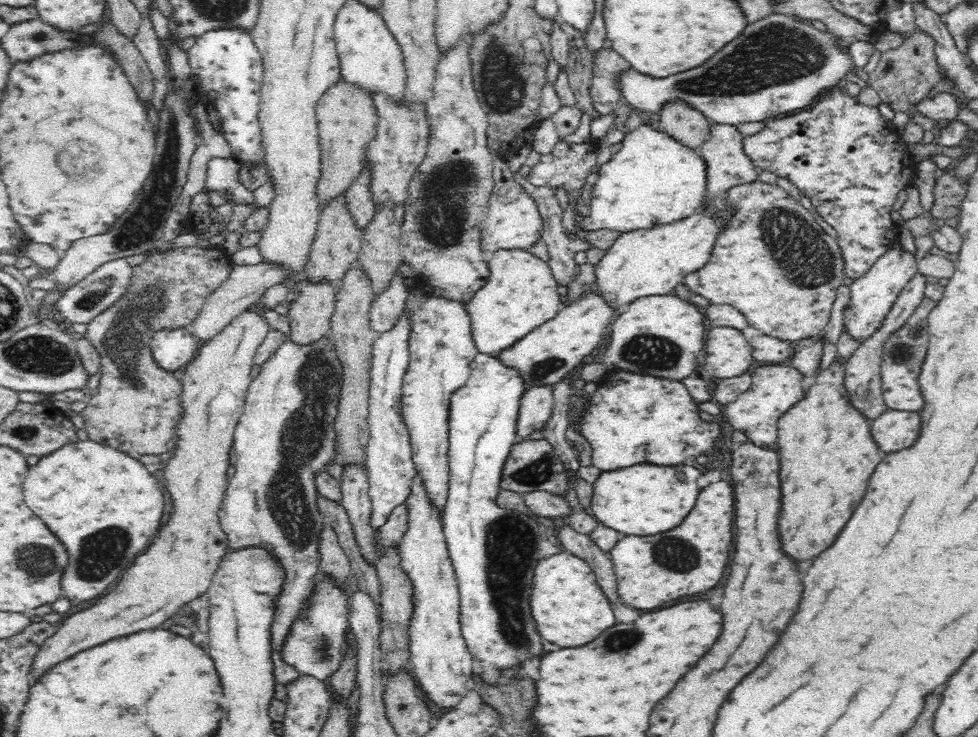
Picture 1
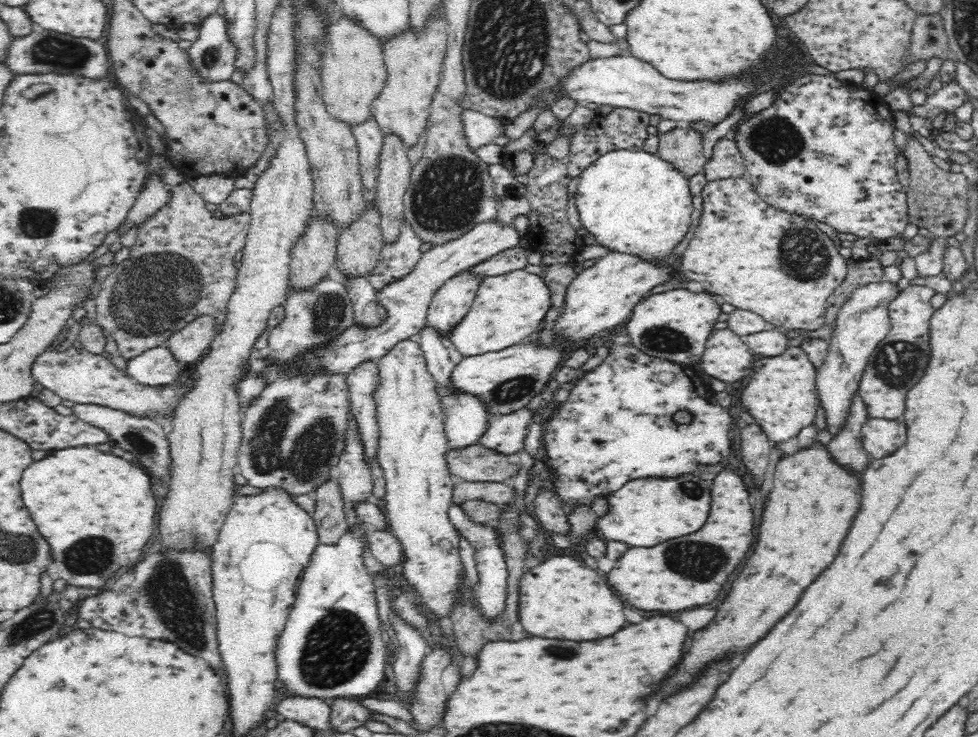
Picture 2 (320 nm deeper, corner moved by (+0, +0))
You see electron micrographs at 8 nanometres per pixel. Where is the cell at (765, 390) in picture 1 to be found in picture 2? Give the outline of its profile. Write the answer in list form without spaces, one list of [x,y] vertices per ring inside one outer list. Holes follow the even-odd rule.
[[[800,346],[788,348],[780,356],[754,362],[752,378],[742,390],[740,402],[744,404],[742,408],[758,422],[763,434],[772,444],[786,442],[814,422],[819,405],[816,376],[817,370]]]

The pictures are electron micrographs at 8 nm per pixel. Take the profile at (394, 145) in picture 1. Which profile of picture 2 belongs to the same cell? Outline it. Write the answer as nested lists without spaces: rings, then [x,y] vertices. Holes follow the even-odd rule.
[[[441,20],[426,24],[420,35],[404,34],[402,38],[383,43],[383,63],[387,72],[387,82],[382,92],[374,100],[371,118],[375,120],[383,136],[397,136],[406,150],[420,140],[431,113],[431,102],[442,76],[442,64],[446,54],[447,32]]]

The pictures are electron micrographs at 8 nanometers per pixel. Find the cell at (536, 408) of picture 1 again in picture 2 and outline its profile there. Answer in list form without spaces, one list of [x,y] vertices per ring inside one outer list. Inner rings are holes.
[[[528,406],[510,414],[493,414],[490,419],[490,428],[481,438],[480,444],[504,454],[517,455],[526,446],[526,438],[528,438],[532,422],[534,422],[534,412]]]

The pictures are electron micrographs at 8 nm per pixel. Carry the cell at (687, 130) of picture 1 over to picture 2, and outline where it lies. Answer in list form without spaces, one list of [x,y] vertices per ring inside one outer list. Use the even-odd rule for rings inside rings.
[[[690,124],[678,125],[659,135],[659,143],[658,155],[676,165],[678,171],[682,171],[688,178],[700,173],[706,164],[702,132]]]

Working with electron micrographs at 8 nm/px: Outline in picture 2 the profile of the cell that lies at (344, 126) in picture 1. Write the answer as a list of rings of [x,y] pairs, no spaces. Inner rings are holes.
[[[345,15],[329,29],[329,44],[321,58],[320,75],[323,101],[332,119],[350,127],[364,124],[371,118],[374,100],[387,82],[382,43]]]

